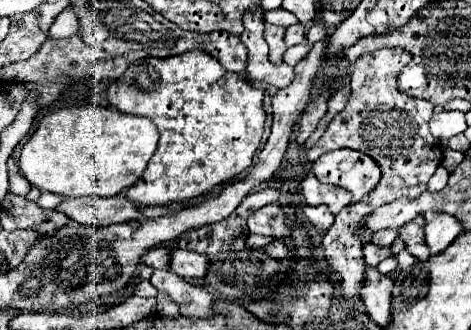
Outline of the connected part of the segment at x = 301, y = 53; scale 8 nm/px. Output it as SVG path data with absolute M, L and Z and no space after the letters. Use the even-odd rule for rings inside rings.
M303 42L303 44L299 44L299 46L289 46L287 52L285 52L285 56L283 56L283 62L295 68L295 66L299 64L299 60L303 60L303 58L307 56L309 50L311 50L311 46L309 46L307 42Z

